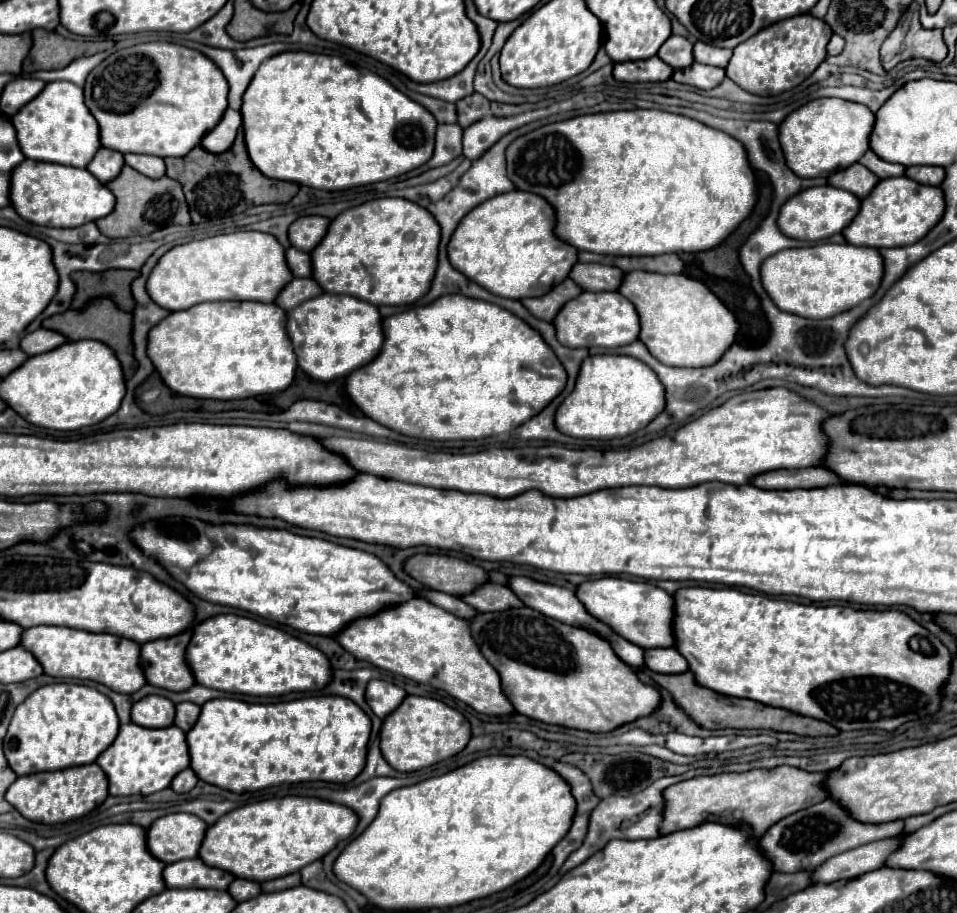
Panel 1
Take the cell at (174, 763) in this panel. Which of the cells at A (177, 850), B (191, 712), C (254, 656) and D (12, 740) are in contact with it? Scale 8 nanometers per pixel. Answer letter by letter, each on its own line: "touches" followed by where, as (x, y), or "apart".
A: apart
B: touches (180, 728)
C: apart
D: touches (110, 745)

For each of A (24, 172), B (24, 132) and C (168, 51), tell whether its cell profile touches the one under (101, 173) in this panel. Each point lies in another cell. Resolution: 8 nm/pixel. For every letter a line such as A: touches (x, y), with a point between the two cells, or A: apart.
A: touches (94, 176)
B: touches (93, 156)
C: touches (113, 149)

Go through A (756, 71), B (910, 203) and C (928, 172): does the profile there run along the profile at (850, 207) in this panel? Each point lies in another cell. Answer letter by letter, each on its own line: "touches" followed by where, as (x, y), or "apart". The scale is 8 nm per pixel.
A: apart
B: touches (853, 218)
C: apart

